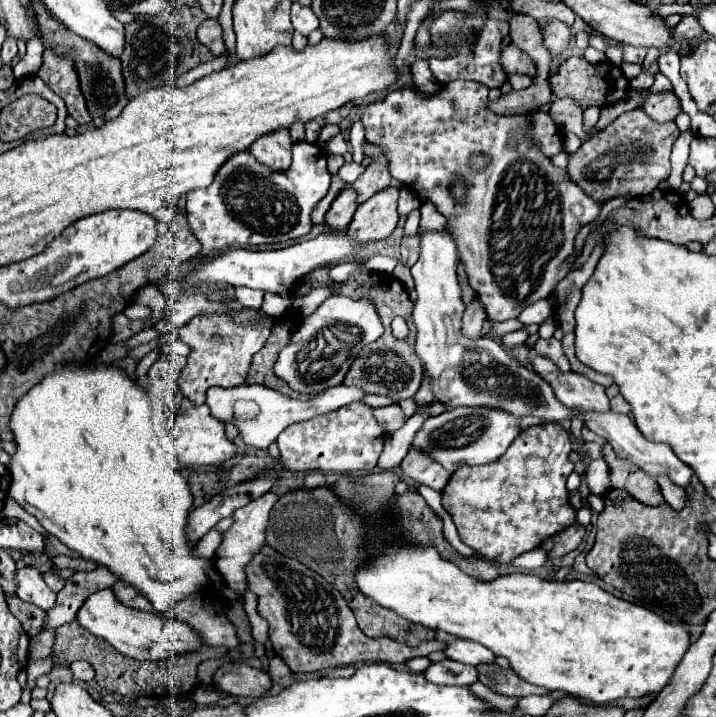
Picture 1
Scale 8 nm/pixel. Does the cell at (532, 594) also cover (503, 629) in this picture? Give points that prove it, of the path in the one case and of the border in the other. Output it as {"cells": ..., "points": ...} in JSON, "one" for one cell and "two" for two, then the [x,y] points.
{"cells":"one","points":[[512,622]]}

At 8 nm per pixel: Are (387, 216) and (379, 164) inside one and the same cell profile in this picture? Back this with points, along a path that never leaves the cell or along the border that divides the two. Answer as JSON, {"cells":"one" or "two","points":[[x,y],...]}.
{"cells":"two","points":[[358,204],[368,201],[371,197],[373,197],[374,194],[380,193],[382,190],[385,190],[388,186],[390,186]]}

